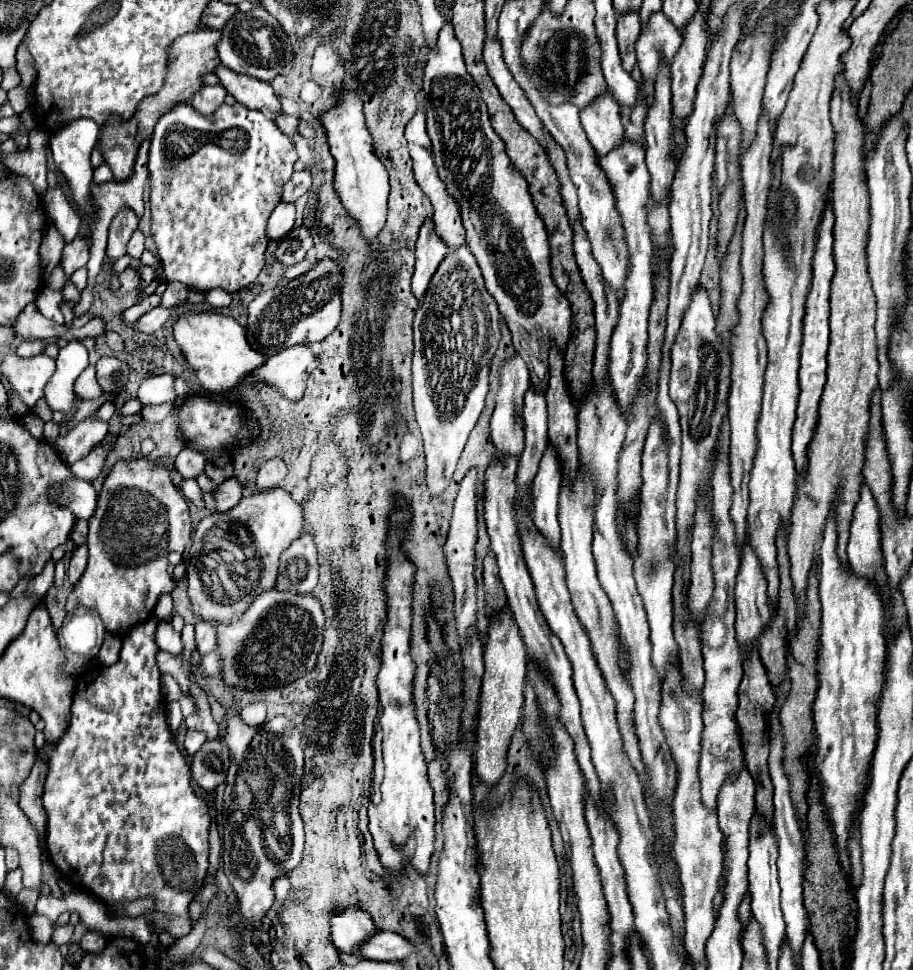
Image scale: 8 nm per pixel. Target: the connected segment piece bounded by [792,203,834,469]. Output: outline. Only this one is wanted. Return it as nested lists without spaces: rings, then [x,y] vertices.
[[[830,203],[824,211],[824,223],[820,223],[818,229],[818,243],[816,253],[812,261],[814,279],[812,287],[806,299],[806,315],[804,315],[804,339],[802,339],[802,359],[800,359],[800,397],[798,397],[798,411],[796,411],[796,423],[792,433],[792,455],[796,461],[796,469],[806,469],[806,443],[810,443],[810,435],[814,431],[816,413],[820,395],[826,383],[826,351],[828,351],[828,311],[830,311],[830,281],[834,275],[834,259],[832,259],[832,225],[834,215],[830,209]]]

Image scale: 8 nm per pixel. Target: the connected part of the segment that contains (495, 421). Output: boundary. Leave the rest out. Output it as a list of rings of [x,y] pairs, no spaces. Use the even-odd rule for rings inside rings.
[[[512,357],[504,367],[500,375],[500,391],[496,395],[496,409],[490,419],[490,431],[492,431],[492,441],[496,445],[496,453],[500,459],[506,457],[520,457],[522,453],[522,399],[526,389],[530,387],[530,375],[528,367],[522,361],[522,357]]]

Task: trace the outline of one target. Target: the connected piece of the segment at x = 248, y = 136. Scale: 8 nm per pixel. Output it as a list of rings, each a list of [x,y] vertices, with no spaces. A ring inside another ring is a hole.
[[[190,103],[176,107],[156,123],[150,141],[152,237],[166,279],[180,281],[188,289],[202,293],[212,289],[236,293],[254,283],[264,267],[268,217],[280,203],[282,187],[292,177],[292,165],[298,159],[294,143],[268,115],[240,103],[224,103],[210,119],[200,117]]]

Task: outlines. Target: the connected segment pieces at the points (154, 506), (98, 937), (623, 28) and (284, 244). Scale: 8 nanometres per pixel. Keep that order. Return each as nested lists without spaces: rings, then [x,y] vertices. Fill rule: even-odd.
[[[148,459],[118,461],[110,475],[104,481],[104,487],[98,495],[98,511],[90,519],[88,531],[88,567],[82,579],[74,585],[68,595],[66,611],[74,607],[90,607],[98,611],[104,627],[114,635],[126,635],[130,627],[144,623],[152,617],[158,599],[164,593],[172,593],[174,581],[168,575],[168,553],[184,553],[192,541],[192,523],[188,503],[182,497],[180,489],[172,485],[170,473],[160,467],[152,467]]]
[[[88,931],[80,941],[80,947],[84,951],[100,951],[104,945],[106,945],[106,937],[100,931]]]
[[[618,15],[618,49],[620,49],[620,59],[622,67],[626,73],[632,73],[636,65],[636,41],[640,37],[640,19],[638,15]]]
[[[300,225],[300,227],[294,227],[286,237],[282,237],[280,247],[276,251],[276,257],[284,265],[296,265],[298,261],[304,259],[304,255],[308,253],[310,247],[312,247],[310,229],[304,227],[304,225]]]

